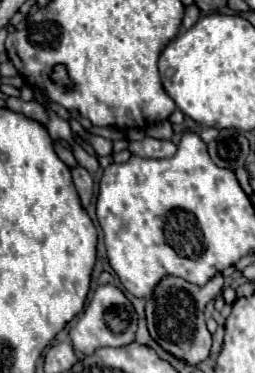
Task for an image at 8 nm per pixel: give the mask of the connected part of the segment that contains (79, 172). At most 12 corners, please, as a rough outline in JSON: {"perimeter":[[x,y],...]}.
{"perimeter":[[84,167],[72,169],[72,181],[82,205],[94,191],[92,175]]}

